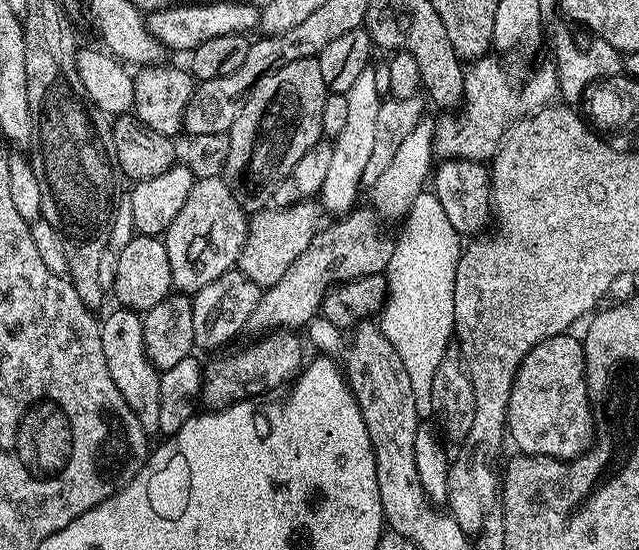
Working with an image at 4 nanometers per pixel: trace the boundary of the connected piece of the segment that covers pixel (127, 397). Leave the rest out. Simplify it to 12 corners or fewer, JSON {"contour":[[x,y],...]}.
{"contour":[[142,315],[101,320],[108,373],[147,433],[160,425],[159,371]]}

